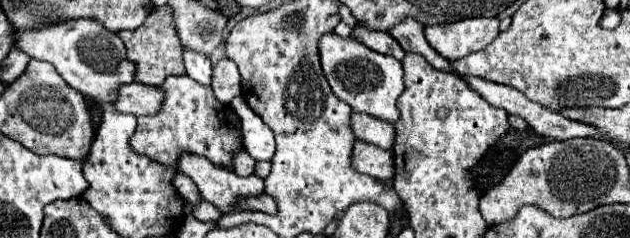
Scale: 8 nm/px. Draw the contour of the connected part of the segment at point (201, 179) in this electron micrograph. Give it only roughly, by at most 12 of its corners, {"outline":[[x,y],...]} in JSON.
{"outline":[[183,154],[179,172],[223,214],[265,192],[203,156]]}

